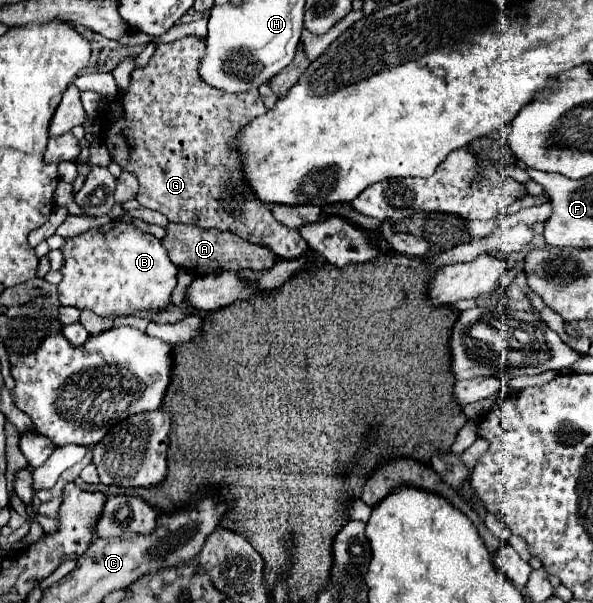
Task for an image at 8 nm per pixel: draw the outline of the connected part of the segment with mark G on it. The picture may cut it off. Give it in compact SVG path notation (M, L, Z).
M183 37L175 43L159 45L149 65L133 71L129 91L119 97L125 113L119 119L107 121L109 127L101 129L103 141L113 161L117 161L123 171L137 175L137 201L147 209L163 213L171 223L191 223L203 229L231 231L245 241L269 247L281 259L299 259L309 247L307 241L295 229L285 229L285 225L275 221L269 205L263 205L255 199L241 175L239 155L227 145L237 137L243 125L267 111L261 95L257 89L251 89L247 93L223 93L209 87L197 73L197 63L203 53L203 39L197 37Z

